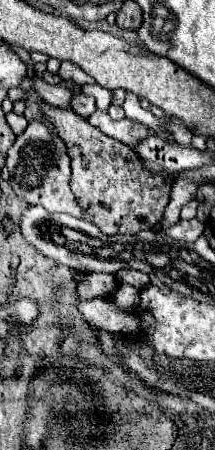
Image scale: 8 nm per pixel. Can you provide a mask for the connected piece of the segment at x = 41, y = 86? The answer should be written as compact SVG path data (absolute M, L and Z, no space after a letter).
M24 77L22 79L22 85L20 85L26 93L30 89L34 89L38 95L42 95L44 101L48 101L50 105L56 105L56 107L70 107L70 97L72 93L62 87L62 85L50 85L46 83L42 77Z

